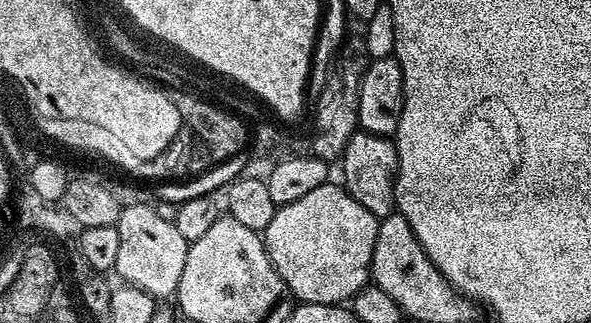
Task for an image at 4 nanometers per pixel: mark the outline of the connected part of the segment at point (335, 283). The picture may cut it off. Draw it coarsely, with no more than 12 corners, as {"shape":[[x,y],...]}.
{"shape":[[340,184],[276,210],[265,249],[301,303],[371,281],[378,217]]}

